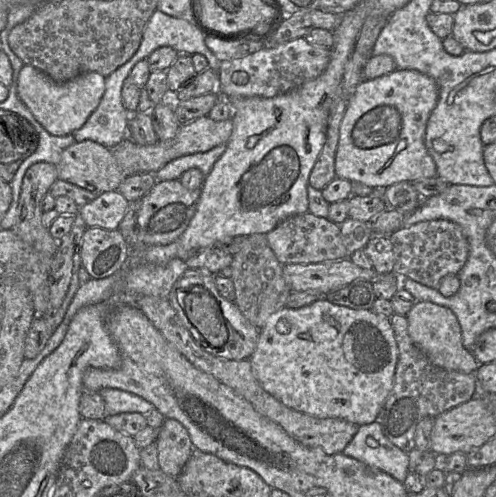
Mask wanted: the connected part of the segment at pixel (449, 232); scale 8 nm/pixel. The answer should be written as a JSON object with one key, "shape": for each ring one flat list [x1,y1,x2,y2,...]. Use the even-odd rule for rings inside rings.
{"shape":[[446,219,421,221,409,227,402,227,388,237,393,245,393,273,400,278,410,278,431,288,438,288,444,276,458,274,470,252,462,228]]}

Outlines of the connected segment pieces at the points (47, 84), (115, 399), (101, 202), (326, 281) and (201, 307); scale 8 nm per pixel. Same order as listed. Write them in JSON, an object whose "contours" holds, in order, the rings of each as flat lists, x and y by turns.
{"contours":[[[24,64,19,73,17,93,42,127,53,136,73,134,98,107,105,92,106,77,96,72,81,74,66,82,55,82,44,72]],[[104,388,99,395,105,402,106,415,113,416,121,413,141,413,147,415,155,406,144,398,120,389]],[[117,190,100,193,93,201,80,207,78,215,87,228,116,230,123,221,129,201]],[[349,257,320,263,283,265,284,279,292,291,313,291,320,296,325,296,358,278,373,284,384,274,376,272,373,267,361,268]],[[209,291,188,293,184,306,189,320,210,345,220,347,227,342,228,331,222,310]]]}

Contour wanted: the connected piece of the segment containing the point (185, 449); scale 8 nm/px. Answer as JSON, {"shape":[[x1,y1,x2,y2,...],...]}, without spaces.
{"shape":[[166,418,158,430,156,444,160,469,177,477,194,450,187,429,178,420]]}

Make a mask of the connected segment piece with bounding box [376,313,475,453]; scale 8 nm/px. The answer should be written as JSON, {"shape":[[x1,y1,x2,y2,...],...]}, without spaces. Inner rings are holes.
{"shape":[[394,313,390,322,398,347,398,361,392,390,376,421,380,423,384,435,392,444,409,453,415,448,416,427,422,419,434,419,439,414,474,398,475,373,466,374,435,366,412,342,406,315]]}

